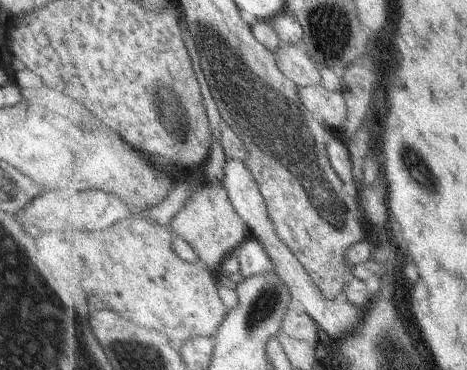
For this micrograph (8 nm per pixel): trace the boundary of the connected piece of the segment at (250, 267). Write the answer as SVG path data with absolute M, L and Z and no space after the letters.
M251 234L236 250L240 262L240 274L246 279L256 274L275 271L275 266L262 242Z

